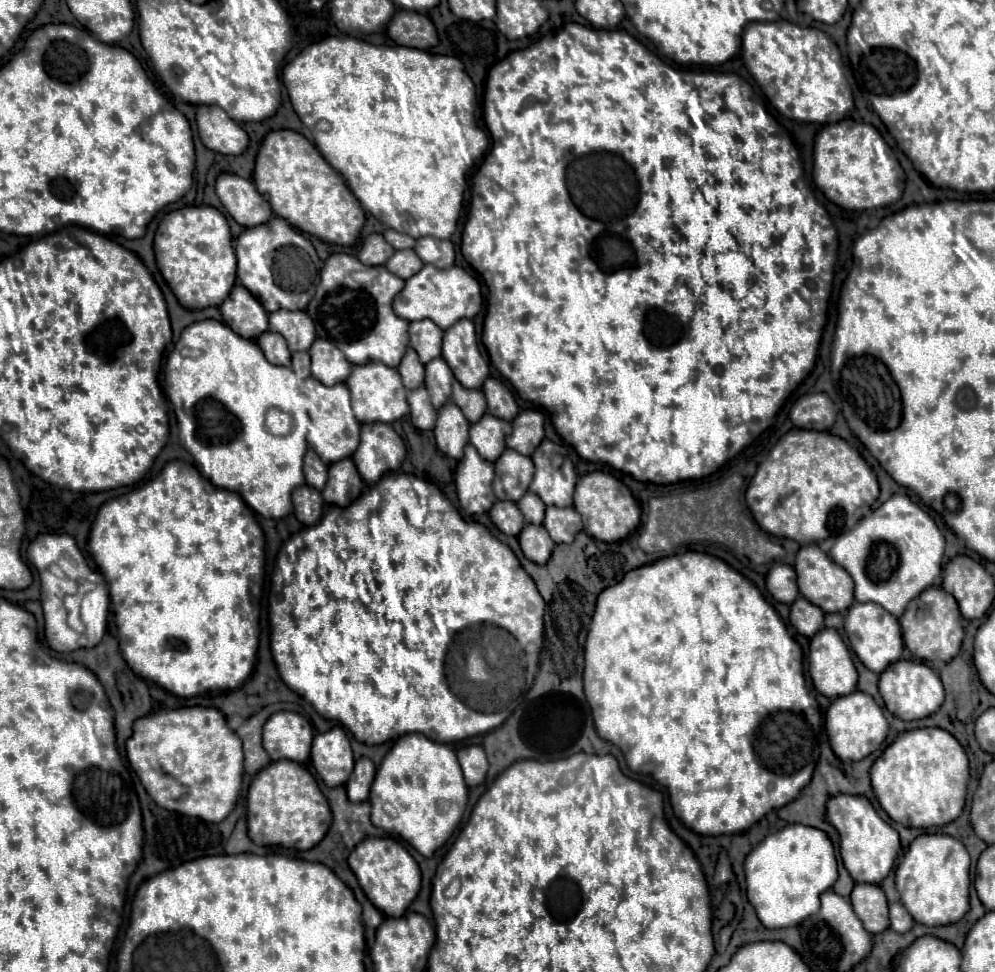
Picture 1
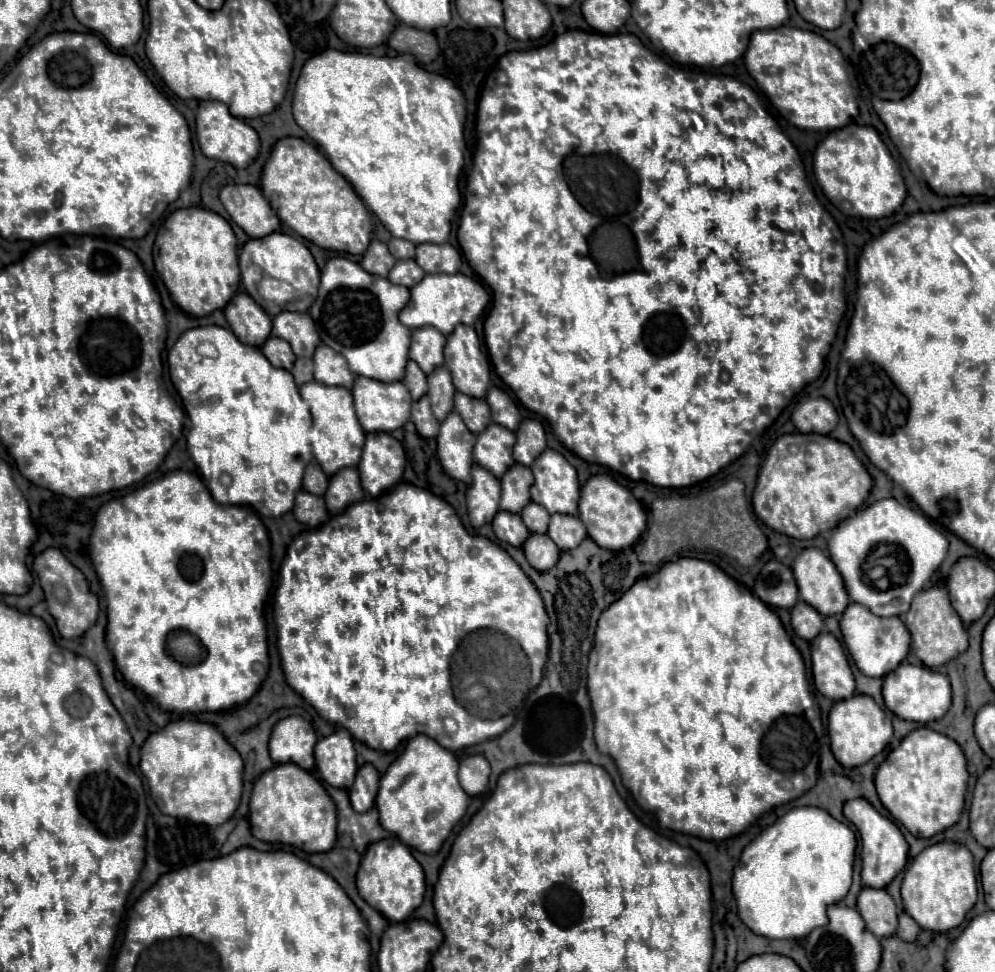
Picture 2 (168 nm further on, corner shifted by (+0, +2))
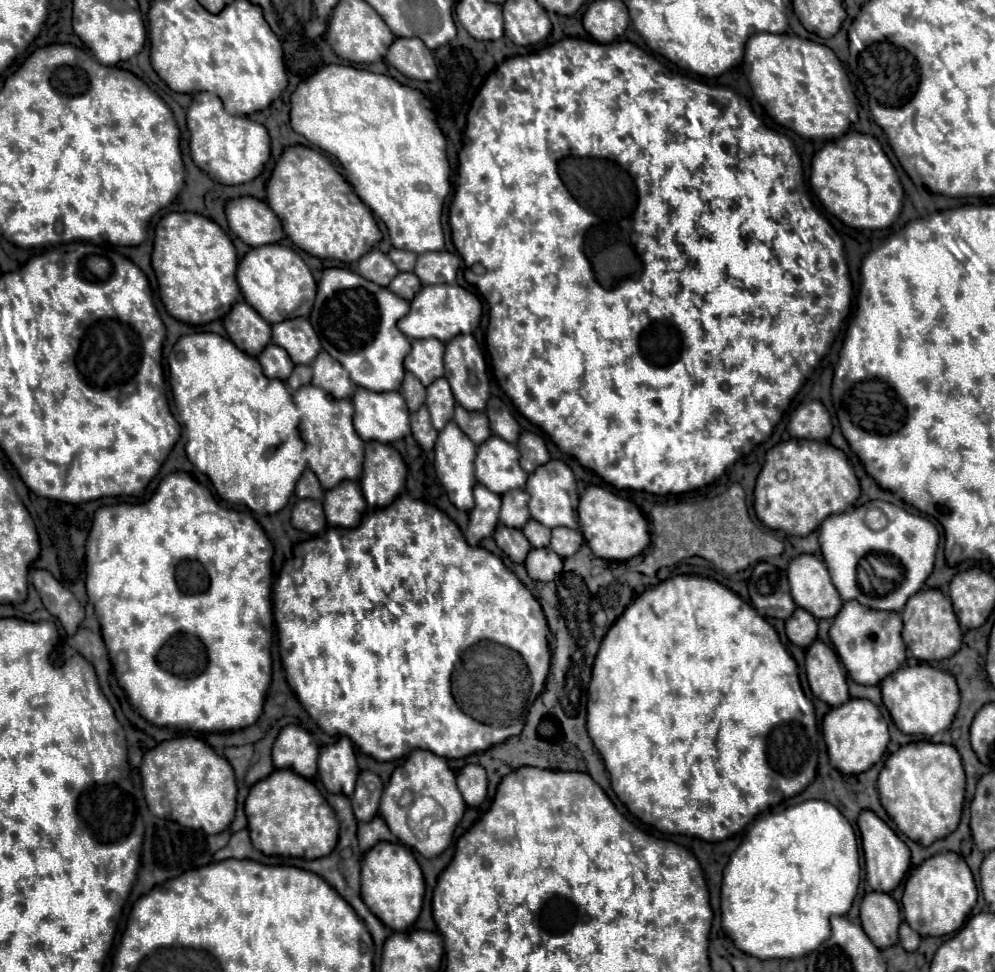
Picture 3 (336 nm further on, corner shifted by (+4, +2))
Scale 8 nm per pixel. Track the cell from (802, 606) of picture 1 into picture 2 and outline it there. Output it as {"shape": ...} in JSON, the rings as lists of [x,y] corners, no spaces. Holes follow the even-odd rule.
{"shape":[[[798,601],[792,607],[790,615],[792,615],[794,633],[806,641],[812,641],[824,629],[824,621],[820,613],[816,613],[816,609],[812,609],[810,605],[804,605],[804,601]]]}

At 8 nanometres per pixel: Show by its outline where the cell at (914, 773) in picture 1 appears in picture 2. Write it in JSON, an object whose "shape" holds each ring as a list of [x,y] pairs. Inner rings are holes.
{"shape":[[[926,727],[908,733],[876,771],[876,791],[882,805],[914,837],[924,839],[946,831],[960,819],[966,781],[968,769],[960,745],[954,739]]]}

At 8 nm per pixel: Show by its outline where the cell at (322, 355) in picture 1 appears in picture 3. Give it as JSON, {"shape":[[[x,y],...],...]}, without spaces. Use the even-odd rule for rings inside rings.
{"shape":[[[320,351],[316,361],[312,361],[312,385],[328,391],[336,399],[350,399],[356,389],[346,369],[326,351]]]}

